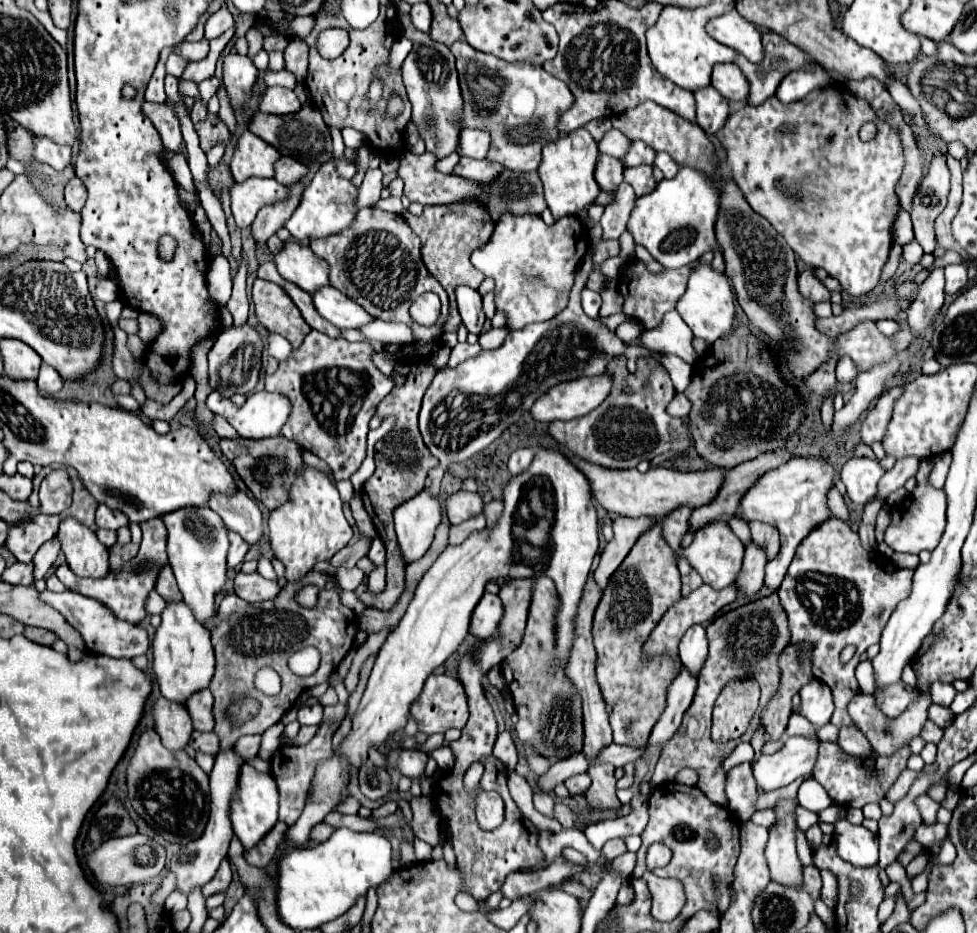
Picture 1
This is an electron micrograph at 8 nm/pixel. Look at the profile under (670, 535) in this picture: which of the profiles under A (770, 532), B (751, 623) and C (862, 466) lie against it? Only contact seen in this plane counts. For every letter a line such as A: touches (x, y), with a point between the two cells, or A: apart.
A: apart
B: apart
C: apart

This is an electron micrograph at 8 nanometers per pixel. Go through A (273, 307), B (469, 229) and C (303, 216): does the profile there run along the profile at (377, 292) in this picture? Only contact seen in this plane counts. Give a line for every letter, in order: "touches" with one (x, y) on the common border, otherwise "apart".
A: apart
B: touches (428, 269)
C: touches (334, 233)

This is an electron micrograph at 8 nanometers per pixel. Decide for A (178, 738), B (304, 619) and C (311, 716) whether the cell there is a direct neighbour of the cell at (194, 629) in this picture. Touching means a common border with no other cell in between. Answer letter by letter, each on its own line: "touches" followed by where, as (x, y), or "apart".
A: touches (172, 700)
B: touches (213, 653)
C: apart

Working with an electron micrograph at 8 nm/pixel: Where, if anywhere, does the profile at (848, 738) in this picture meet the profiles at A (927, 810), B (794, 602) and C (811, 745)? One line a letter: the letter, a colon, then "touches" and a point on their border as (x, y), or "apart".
A: apart
B: touches (848, 727)
C: apart

